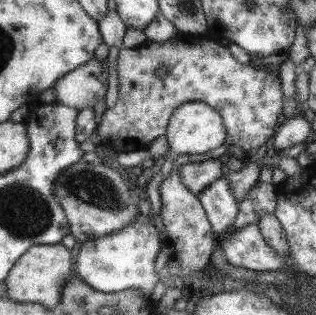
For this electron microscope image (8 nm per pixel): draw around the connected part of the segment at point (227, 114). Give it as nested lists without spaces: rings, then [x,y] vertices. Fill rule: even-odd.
[[[181,34],[164,43],[152,43],[145,40],[137,48],[119,49],[117,63],[117,100],[114,106],[103,111],[96,133],[100,137],[98,145],[110,147],[116,153],[126,151],[146,150],[147,145],[164,135],[168,119],[177,105],[188,102],[202,102],[209,105],[220,114],[222,126],[225,131],[226,145],[232,144],[243,152],[257,155],[267,147],[278,127],[278,115],[281,113],[284,94],[282,93],[281,79],[269,63],[257,66],[256,63],[239,63],[227,48],[219,41],[210,39],[209,35]],[[164,66],[167,74],[164,79],[155,76],[155,71]]]

